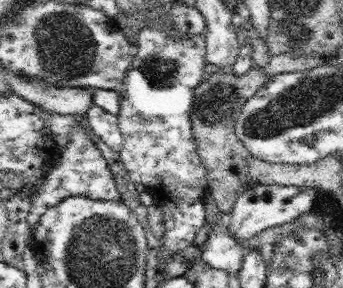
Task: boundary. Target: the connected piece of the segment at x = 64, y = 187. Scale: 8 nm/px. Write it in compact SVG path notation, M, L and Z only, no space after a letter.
M81 122L70 131L69 136L72 137L68 139L65 149L60 153L56 165L49 170L42 186L30 194L31 208L27 217L32 229L47 208L56 206L67 196L88 196L92 197L92 200L120 200L121 194L106 159L92 141L88 129L86 122Z

